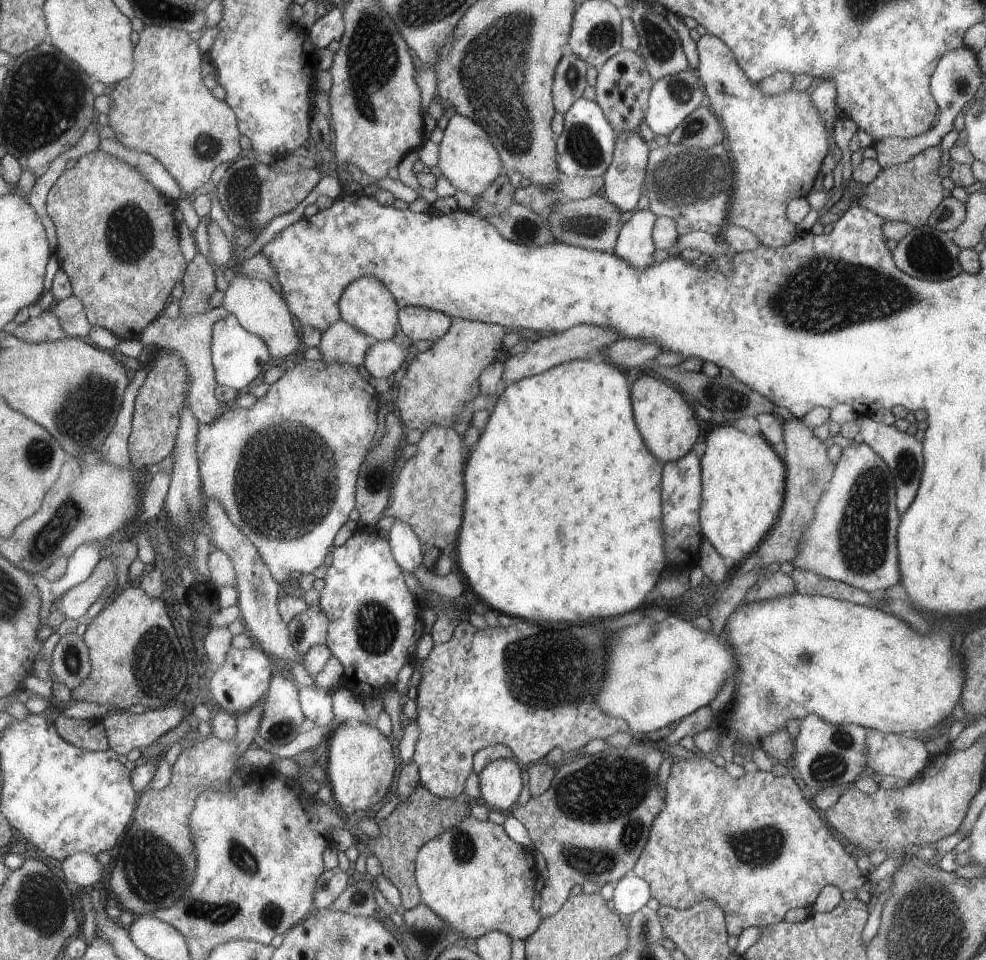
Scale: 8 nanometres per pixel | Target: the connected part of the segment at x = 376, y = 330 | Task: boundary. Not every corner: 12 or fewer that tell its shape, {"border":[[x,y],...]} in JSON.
{"border":[[375,276],[347,284],[339,318],[375,341],[398,339],[397,303]]}

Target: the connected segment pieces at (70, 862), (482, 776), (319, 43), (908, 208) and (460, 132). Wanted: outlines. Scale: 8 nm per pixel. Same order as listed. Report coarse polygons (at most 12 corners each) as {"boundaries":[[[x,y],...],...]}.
{"boundaries":[[[77,852],[62,861],[66,880],[89,890],[100,885],[105,866]],[[513,758],[491,760],[477,772],[488,809],[509,811],[521,792]],[[342,6],[318,17],[309,28],[315,48],[345,33]],[[941,148],[881,168],[857,205],[926,225],[941,202]],[[448,117],[436,166],[455,190],[479,196],[502,164],[489,135]]]}

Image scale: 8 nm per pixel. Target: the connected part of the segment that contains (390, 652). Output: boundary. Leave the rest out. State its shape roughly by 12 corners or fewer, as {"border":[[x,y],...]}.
{"border":[[374,527],[332,550],[318,593],[338,685],[394,688],[427,634]]}

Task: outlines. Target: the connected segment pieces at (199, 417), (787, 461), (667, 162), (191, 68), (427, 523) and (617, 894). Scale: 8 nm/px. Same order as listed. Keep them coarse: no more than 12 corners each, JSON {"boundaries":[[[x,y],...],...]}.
{"boundaries":[[[223,308],[161,315],[139,341],[175,350],[187,364],[188,404],[198,424],[219,415],[210,362]],[[801,419],[782,422],[785,500],[751,574],[795,558],[834,474]],[[668,143],[647,154],[648,210],[719,236],[735,160]],[[143,25],[102,120],[191,196],[239,154],[189,32]],[[431,424],[398,466],[382,516],[409,524],[422,564],[455,543],[466,449]],[[627,874],[613,886],[613,910],[633,915],[650,898],[645,880]]]}

